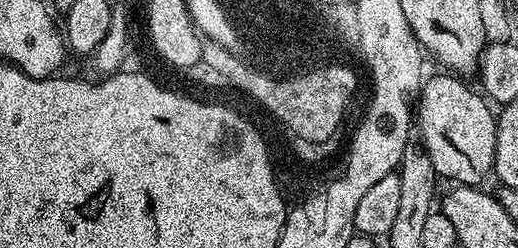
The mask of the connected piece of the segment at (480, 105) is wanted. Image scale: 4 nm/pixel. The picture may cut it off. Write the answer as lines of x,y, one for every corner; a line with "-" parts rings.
448,72
440,73
444,74
436,74
433,78
431,75
418,95
419,137
441,179
449,178
452,184
461,186
479,187
488,174
490,178
496,165
497,115
494,110
492,114
493,107
479,93
476,95
464,83
467,81

